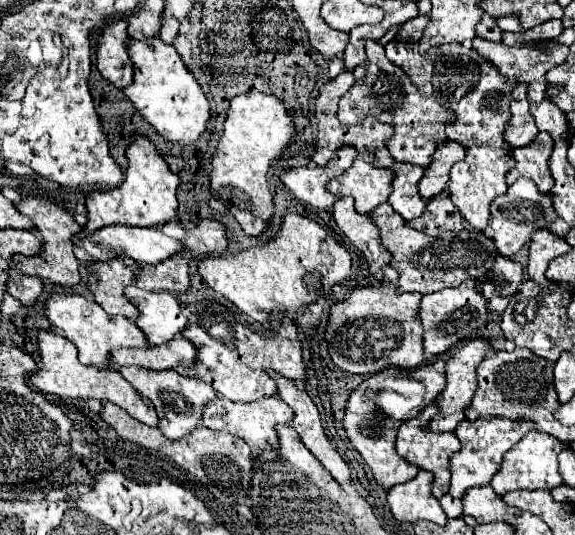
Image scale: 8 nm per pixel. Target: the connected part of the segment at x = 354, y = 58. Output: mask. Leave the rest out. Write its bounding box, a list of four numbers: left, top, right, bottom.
[343,36,365,70]

